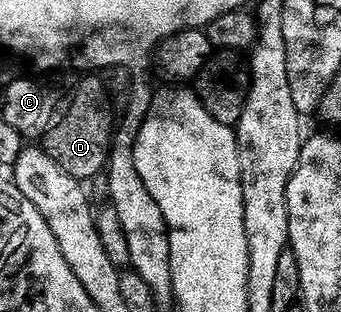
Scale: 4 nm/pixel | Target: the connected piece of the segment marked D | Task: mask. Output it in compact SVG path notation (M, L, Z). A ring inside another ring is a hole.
M84 78L77 86L75 83L62 113L44 131L42 145L45 152L54 156L54 161L60 167L70 172L70 176L91 180L108 165L113 129L114 113L107 84L100 78Z

